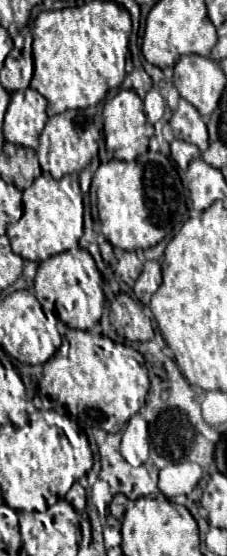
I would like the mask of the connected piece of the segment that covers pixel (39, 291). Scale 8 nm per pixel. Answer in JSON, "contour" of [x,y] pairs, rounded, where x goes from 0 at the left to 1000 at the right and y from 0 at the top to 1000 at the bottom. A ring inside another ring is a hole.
{"contour":[[[322,444],[313,451],[216,462],[172,477],[154,498],[154,532],[198,552],[242,556],[251,570],[313,592],[401,592],[454,563],[445,491],[392,451]]]}

